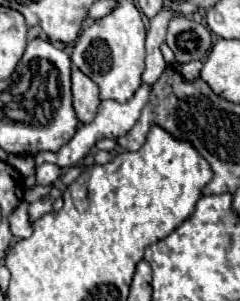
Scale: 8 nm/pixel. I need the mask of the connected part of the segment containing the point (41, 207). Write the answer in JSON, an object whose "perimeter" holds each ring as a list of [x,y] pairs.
{"perimeter":[[[48,194],[48,196],[44,196],[44,198],[36,200],[36,202],[32,202],[30,204],[30,220],[36,222],[40,216],[48,214],[52,210],[52,202],[54,202],[54,196],[52,194]]]}

